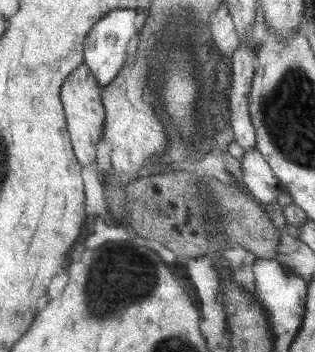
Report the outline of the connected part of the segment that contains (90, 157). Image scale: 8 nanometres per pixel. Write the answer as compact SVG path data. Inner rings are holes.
M86 62L80 68L76 68L76 72L72 72L68 82L64 82L62 100L66 106L66 114L68 114L72 142L76 146L76 154L78 154L78 160L82 166L90 166L90 164L98 162L98 144L104 140L104 134L106 134L108 110L104 106L102 90L104 88L102 88L100 80L96 78L96 74L92 72L92 68Z

